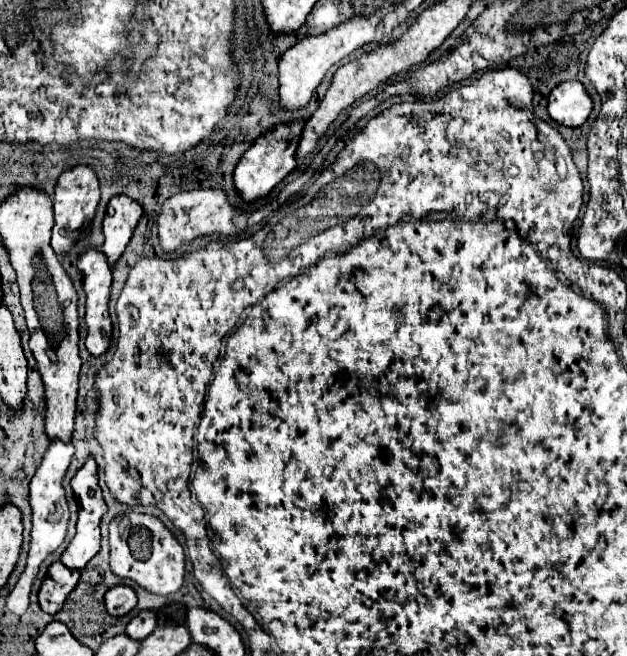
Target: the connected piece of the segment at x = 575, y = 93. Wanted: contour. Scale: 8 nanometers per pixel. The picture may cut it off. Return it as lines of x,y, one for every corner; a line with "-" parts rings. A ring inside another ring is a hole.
564,81
548,97
550,117
566,127
580,127
592,111
592,99
580,81

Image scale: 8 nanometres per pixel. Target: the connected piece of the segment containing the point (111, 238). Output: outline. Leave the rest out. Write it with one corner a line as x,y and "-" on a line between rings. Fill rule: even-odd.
116,195
110,199
104,217
104,253
110,263
118,261
124,247
128,245
136,223
140,221
144,209
138,201
128,195

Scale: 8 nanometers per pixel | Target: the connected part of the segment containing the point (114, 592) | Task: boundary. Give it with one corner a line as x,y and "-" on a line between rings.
116,585
106,591
106,609
110,615
126,615
130,609
136,607
136,601
138,597
134,589
128,585

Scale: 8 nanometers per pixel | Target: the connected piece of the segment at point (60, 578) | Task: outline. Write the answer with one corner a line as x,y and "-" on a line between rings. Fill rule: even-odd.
58,561
52,563
48,569
48,575
42,581
42,587
38,591
38,603
40,603
42,611
48,615
56,615
62,609
70,591
76,587
78,577
80,577
80,571
68,569

